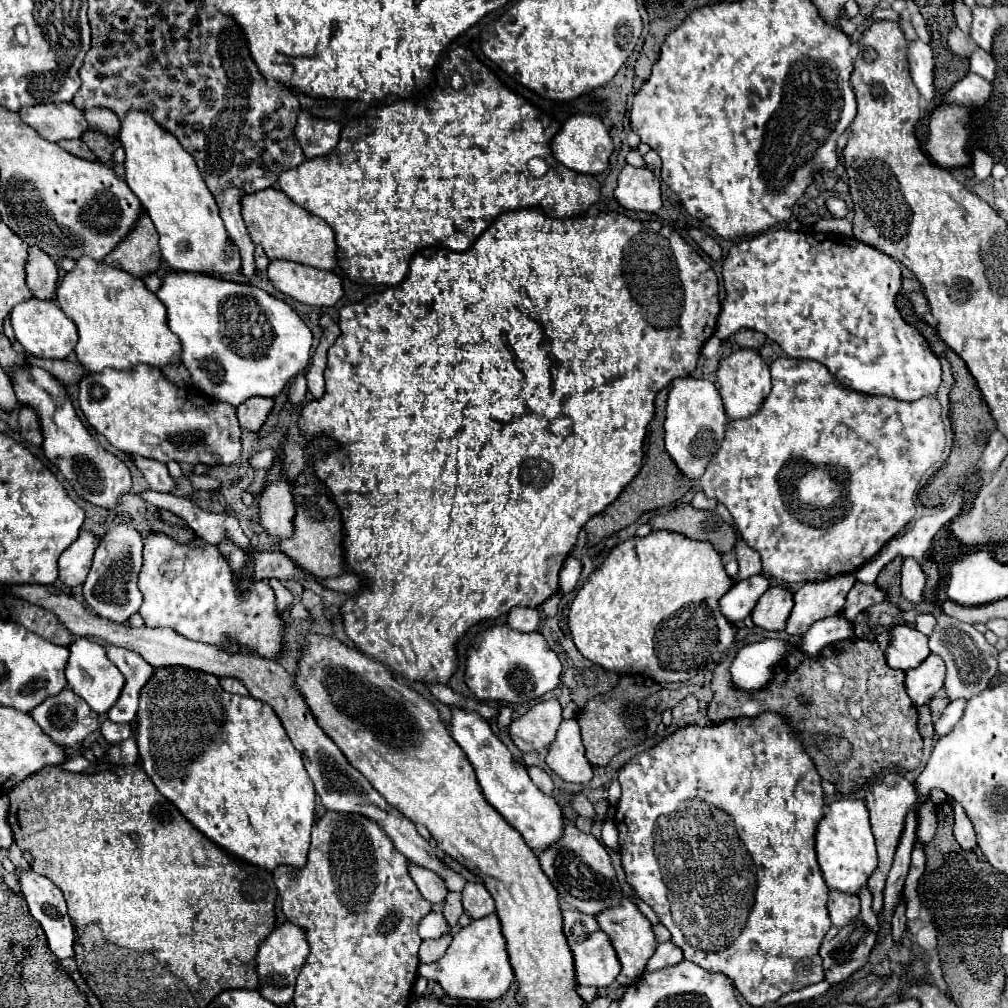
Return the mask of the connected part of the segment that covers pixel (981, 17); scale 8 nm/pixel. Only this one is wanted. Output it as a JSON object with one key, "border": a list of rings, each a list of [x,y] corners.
{"border":[[[972,6],[972,26],[970,26],[970,34],[972,40],[984,48],[990,50],[992,48],[992,38],[994,34],[1002,28],[1002,24],[998,22],[998,18],[994,16],[994,10],[990,6]]]}

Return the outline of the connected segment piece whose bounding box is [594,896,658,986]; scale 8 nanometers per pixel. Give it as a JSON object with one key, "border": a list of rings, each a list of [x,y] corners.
{"border":[[[622,896],[620,906],[612,906],[612,910],[604,910],[604,914],[598,914],[594,918],[600,924],[600,928],[608,934],[608,938],[610,938],[610,942],[612,942],[616,954],[618,954],[618,960],[622,964],[622,970],[620,970],[616,982],[620,986],[630,986],[632,982],[636,982],[644,974],[646,962],[652,958],[652,954],[658,946],[658,942],[654,938],[654,932],[652,932],[650,920],[626,896]]]}

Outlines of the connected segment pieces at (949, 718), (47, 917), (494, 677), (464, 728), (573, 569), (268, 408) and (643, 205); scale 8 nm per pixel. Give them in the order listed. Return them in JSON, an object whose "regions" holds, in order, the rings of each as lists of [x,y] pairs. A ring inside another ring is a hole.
{"regions":[[[[956,700],[956,702],[950,702],[950,704],[944,708],[942,716],[934,722],[934,732],[936,732],[938,736],[948,734],[948,732],[956,726],[958,718],[962,716],[964,706],[966,706],[966,700]]],[[[6,858],[2,862],[4,870],[6,872],[14,872],[18,876],[18,884],[20,884],[20,892],[22,896],[26,898],[26,904],[28,904],[28,912],[32,914],[34,920],[40,922],[44,934],[46,934],[46,940],[48,940],[48,948],[58,956],[58,958],[72,958],[74,956],[74,926],[70,922],[70,916],[66,912],[66,900],[62,896],[62,890],[58,886],[54,886],[54,882],[50,882],[46,876],[42,874],[36,874],[32,868],[18,868],[10,862],[10,858]]],[[[494,626],[480,632],[468,648],[464,680],[478,700],[506,704],[532,704],[552,692],[560,682],[562,662],[540,632],[516,632],[510,626]]],[[[452,706],[452,726],[450,732],[454,740],[460,744],[460,748],[466,752],[470,764],[474,766],[478,784],[482,788],[482,794],[486,802],[512,826],[516,828],[526,844],[540,852],[548,846],[552,846],[556,840],[560,840],[564,824],[562,824],[562,808],[552,796],[542,794],[534,782],[528,778],[528,770],[518,764],[512,756],[512,752],[506,748],[506,744],[492,732],[490,724],[478,716],[476,712],[468,712],[462,708]]],[[[568,558],[562,572],[560,572],[560,592],[566,594],[570,590],[574,590],[578,578],[580,578],[580,570],[582,570],[582,564],[576,560],[576,558]]],[[[248,398],[238,406],[240,426],[252,432],[258,432],[266,422],[268,414],[272,412],[272,406],[274,406],[272,398]]],[[[626,164],[618,176],[614,198],[628,210],[654,214],[662,208],[660,180],[648,168],[634,168]]]]}

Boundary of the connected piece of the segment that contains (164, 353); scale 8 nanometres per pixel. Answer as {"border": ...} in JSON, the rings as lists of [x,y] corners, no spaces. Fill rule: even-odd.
{"border":[[[78,258],[76,266],[60,280],[56,288],[56,302],[78,326],[80,340],[76,344],[76,356],[78,362],[90,372],[102,372],[104,368],[128,370],[128,366],[136,366],[140,362],[158,368],[180,362],[180,342],[166,324],[166,306],[146,288],[142,278],[136,278],[126,270],[96,262],[92,258]]]}

